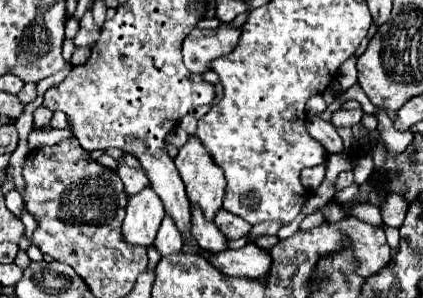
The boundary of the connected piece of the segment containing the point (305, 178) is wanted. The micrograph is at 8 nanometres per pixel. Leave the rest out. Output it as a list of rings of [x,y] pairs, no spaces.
[[[325,163],[301,171],[301,183],[305,185],[307,191],[315,191],[321,185],[323,177],[325,177]]]

